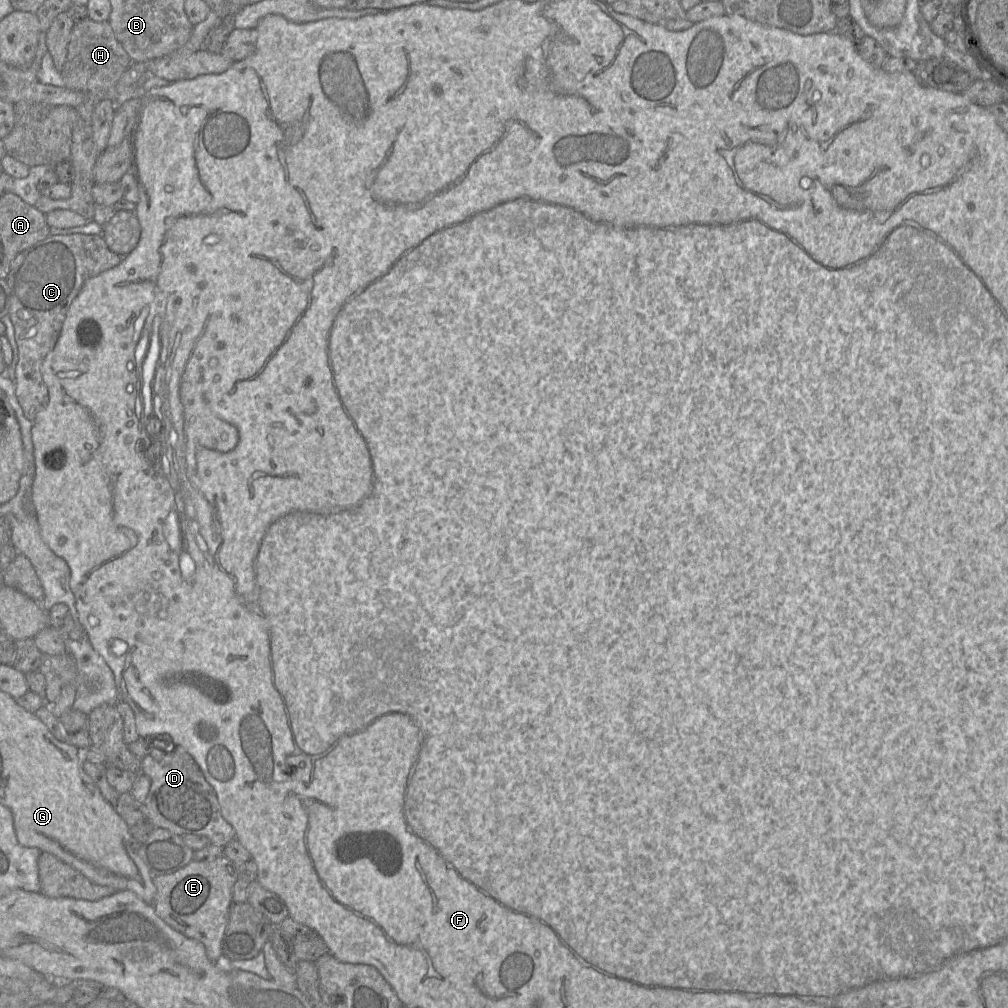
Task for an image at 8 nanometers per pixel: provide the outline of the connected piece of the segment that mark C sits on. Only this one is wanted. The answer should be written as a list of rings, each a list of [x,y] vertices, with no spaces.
[[[54,235],[19,253],[12,261],[6,282],[10,289],[9,317],[18,346],[16,396],[25,417],[34,421],[49,401],[42,365],[54,348],[68,309],[84,283],[117,266],[122,257],[112,252],[101,235]]]

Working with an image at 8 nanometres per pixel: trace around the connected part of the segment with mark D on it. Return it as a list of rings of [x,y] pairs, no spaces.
[[[181,746],[169,753],[147,755],[141,759],[142,774],[151,780],[144,802],[145,819],[153,828],[164,828],[184,836],[205,836],[211,844],[225,847],[236,838],[236,832],[221,814],[220,805],[213,787],[206,781],[194,758]]]

